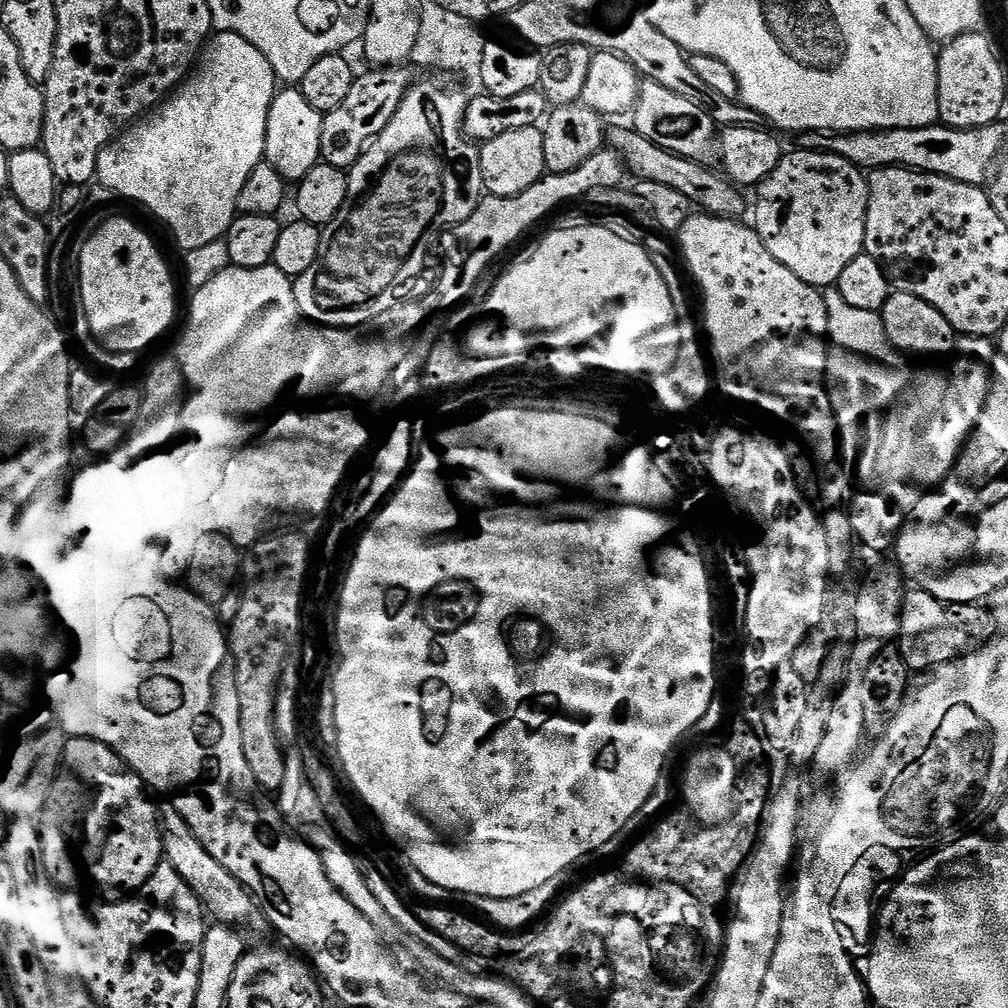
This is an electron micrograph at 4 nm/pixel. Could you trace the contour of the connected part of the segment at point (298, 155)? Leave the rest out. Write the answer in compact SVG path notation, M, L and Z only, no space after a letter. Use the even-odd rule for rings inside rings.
M285 87L277 91L272 99L266 122L264 160L270 166L274 166L274 170L278 170L278 174L282 174L285 181L298 182L306 174L310 174L314 165L321 163L320 147L324 118L325 113L314 110L314 106L306 102L299 87Z

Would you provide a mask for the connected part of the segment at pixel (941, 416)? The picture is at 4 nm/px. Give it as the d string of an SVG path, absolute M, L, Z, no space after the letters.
M835 290L825 291L823 297L828 311L827 341L830 345L826 387L836 415L838 452L843 467L845 464L856 471L860 486L882 493L901 510L911 510L919 502L922 490L932 490L944 483L956 459L960 457L960 449L967 444L969 436L976 429L990 383L989 365L979 364L976 360L991 361L994 355L993 341L988 338L961 339L958 352L960 348L964 357L954 361L949 372L911 368L907 364L909 361L888 340L881 313L857 310L848 305Z

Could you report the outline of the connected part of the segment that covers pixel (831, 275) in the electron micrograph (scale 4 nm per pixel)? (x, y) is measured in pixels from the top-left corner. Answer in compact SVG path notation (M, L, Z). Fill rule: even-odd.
M795 150L781 155L778 166L755 189L756 221L754 227L766 250L786 266L802 282L812 288L831 289L838 282L842 270L864 252L866 238L866 210L868 209L868 176L855 164L843 160L833 152Z

